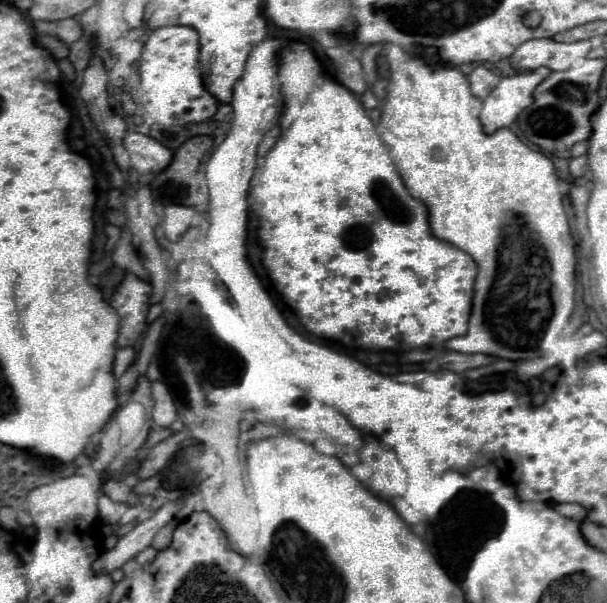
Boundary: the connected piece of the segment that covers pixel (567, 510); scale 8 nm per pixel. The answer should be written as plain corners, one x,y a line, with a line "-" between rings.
556,504
554,508
556,508
562,516
568,516
568,518
572,518
572,520
584,520
586,514
588,514
588,510
586,510
584,506
580,506
580,504

